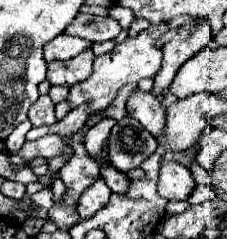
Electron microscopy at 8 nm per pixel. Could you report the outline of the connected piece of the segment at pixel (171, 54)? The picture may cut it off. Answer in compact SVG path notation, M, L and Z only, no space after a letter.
M189 19L179 29L177 35L163 47L163 65L155 75L155 89L165 95L179 67L191 59L199 49L211 41L211 29L207 19Z

